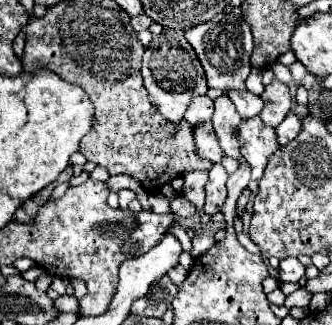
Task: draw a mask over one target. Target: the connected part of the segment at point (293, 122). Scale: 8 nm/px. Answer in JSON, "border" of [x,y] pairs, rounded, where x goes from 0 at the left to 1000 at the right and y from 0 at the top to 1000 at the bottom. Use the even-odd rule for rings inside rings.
{"border":[[[870,345],[864,351],[864,363],[828,394],[828,406],[834,406],[834,425],[840,425],[840,443],[846,449],[858,449],[858,443],[870,443],[877,431],[889,431],[889,418],[901,412],[901,394],[907,394],[907,363],[889,351],[889,345]]]}

